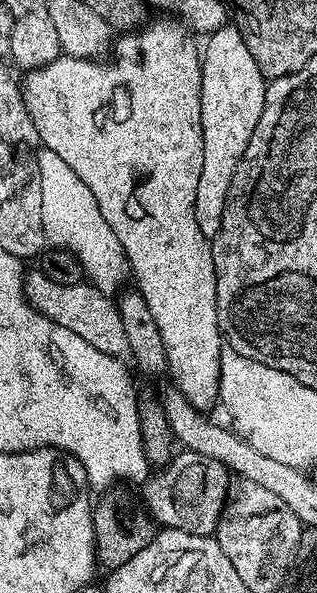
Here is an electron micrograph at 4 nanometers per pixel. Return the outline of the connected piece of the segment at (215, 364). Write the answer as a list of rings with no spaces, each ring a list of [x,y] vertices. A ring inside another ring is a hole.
[[[155,17],[148,27],[140,26],[138,29],[128,30],[126,33],[114,40],[113,51],[115,47],[115,60],[112,63],[99,63],[103,61],[96,61],[94,58],[78,59],[72,55],[60,54],[58,59],[54,59],[52,63],[46,63],[43,67],[33,67],[26,72],[27,76],[22,76],[21,90],[23,93],[23,100],[25,101],[25,109],[29,109],[29,117],[33,117],[33,125],[37,125],[37,133],[39,134],[39,143],[42,144],[46,150],[57,153],[57,157],[61,157],[61,161],[65,161],[65,165],[69,165],[69,169],[73,169],[73,173],[77,173],[77,177],[81,177],[81,181],[85,181],[85,185],[89,185],[89,193],[93,193],[93,197],[97,197],[97,205],[101,209],[101,217],[105,217],[105,221],[109,221],[109,229],[113,229],[113,233],[117,233],[117,241],[121,241],[121,249],[127,258],[127,265],[130,274],[135,275],[134,286],[141,293],[141,297],[145,297],[145,301],[149,305],[149,313],[153,313],[153,321],[157,324],[157,330],[161,333],[161,341],[165,341],[165,357],[167,358],[167,365],[165,368],[166,374],[171,374],[170,382],[173,386],[184,395],[185,398],[200,412],[210,412],[210,407],[217,403],[219,399],[219,378],[221,377],[221,353],[225,346],[223,334],[219,332],[219,322],[217,321],[217,273],[213,265],[213,253],[211,252],[211,239],[205,233],[201,233],[201,225],[197,225],[197,213],[193,209],[193,201],[197,197],[197,181],[201,178],[201,165],[205,162],[205,141],[203,140],[203,130],[201,129],[201,69],[203,64],[201,62],[201,51],[191,38],[192,32],[188,30],[184,24],[176,21],[171,17]]]

